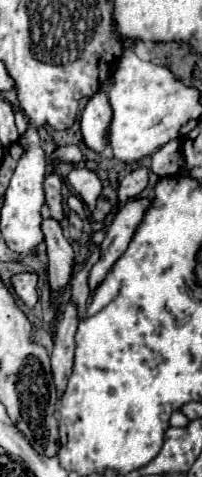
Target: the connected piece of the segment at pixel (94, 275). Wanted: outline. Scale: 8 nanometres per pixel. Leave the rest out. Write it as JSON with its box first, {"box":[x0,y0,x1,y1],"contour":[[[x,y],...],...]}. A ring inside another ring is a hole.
{"box":[87,199,151,295],"contour":[[[131,199],[113,219],[113,223],[101,243],[101,259],[93,265],[93,269],[89,273],[87,283],[89,283],[91,295],[101,285],[101,281],[107,277],[107,273],[111,271],[115,261],[125,253],[137,225],[143,221],[143,215],[145,215],[145,209],[149,207],[149,203],[151,203],[151,199]]]}

